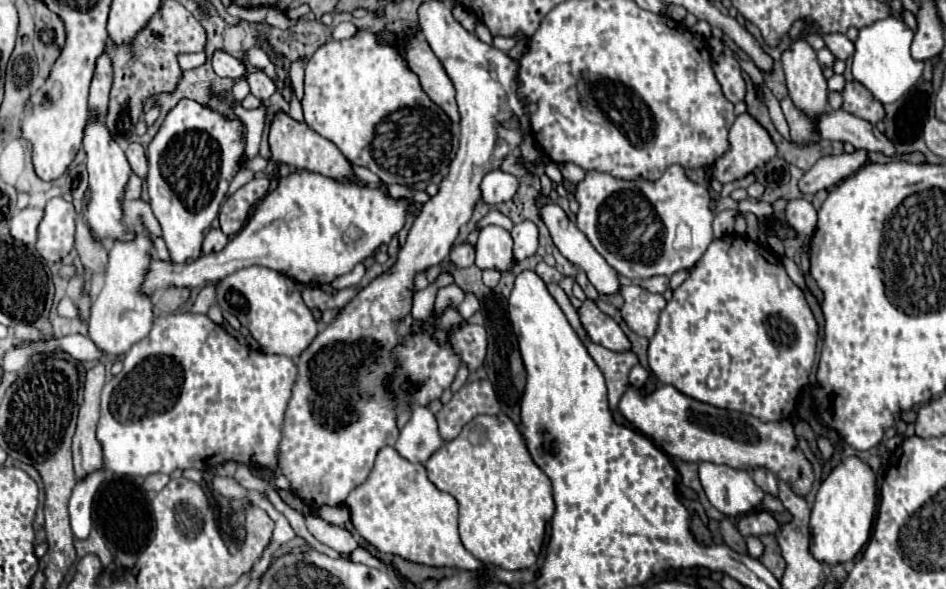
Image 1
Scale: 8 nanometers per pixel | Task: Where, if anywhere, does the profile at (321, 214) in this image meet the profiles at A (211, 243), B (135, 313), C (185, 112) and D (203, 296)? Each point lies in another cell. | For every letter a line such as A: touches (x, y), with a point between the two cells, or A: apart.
A: touches (216, 251)
B: touches (145, 280)
C: touches (187, 261)
D: touches (206, 284)

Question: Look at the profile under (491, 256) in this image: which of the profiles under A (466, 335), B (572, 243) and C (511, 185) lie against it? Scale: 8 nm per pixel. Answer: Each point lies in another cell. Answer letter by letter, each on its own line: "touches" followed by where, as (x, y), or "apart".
A: apart
B: apart
C: apart

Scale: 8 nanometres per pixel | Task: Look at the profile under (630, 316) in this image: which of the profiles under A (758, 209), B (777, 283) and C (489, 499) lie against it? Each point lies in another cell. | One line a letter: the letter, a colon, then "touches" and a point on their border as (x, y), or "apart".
A: apart
B: touches (658, 321)
C: apart

